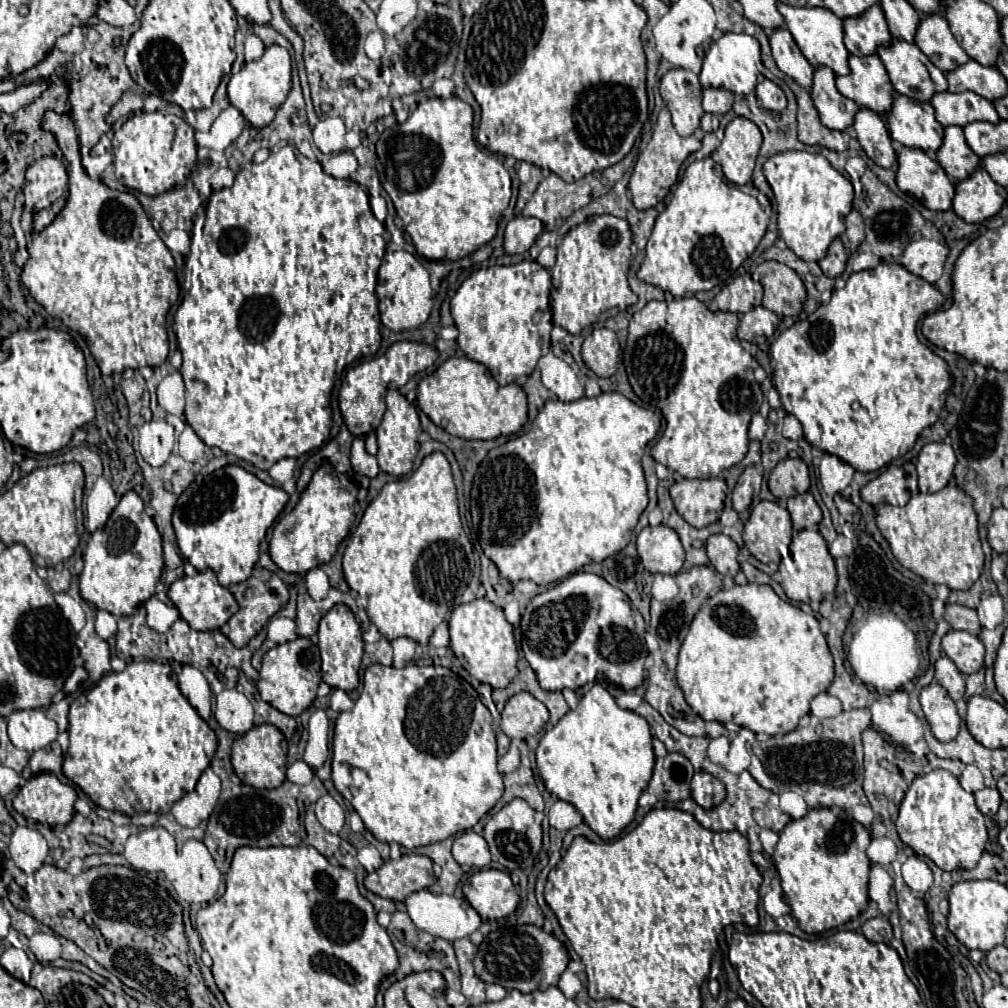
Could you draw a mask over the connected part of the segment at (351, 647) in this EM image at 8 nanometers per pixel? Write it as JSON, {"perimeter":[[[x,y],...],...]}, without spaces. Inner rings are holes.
{"perimeter":[[[339,603],[329,613],[321,619],[319,623],[319,651],[321,651],[321,673],[323,681],[331,685],[333,689],[343,689],[343,691],[353,691],[359,685],[359,667],[361,667],[361,657],[363,657],[363,637],[361,637],[361,627],[353,615],[353,611]]]}

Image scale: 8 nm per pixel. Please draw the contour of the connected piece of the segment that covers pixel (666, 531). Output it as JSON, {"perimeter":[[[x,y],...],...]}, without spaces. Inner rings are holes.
{"perimeter":[[[667,525],[645,527],[637,535],[637,551],[643,567],[649,573],[665,573],[675,575],[681,571],[685,561],[683,545],[673,529]]]}

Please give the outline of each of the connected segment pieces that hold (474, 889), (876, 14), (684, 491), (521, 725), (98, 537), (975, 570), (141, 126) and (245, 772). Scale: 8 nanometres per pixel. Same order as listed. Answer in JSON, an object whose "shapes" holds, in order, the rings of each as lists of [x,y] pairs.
{"shapes":[[[[481,869],[471,875],[463,885],[463,895],[484,922],[507,917],[519,905],[519,893],[509,873],[499,869]]],[[[871,5],[865,13],[857,17],[843,19],[845,29],[845,47],[853,55],[873,55],[879,45],[887,45],[891,41],[891,33],[879,5]]],[[[679,479],[669,491],[677,513],[689,525],[699,529],[719,521],[727,493],[723,479]]],[[[525,691],[513,695],[505,703],[501,715],[503,715],[501,729],[511,739],[525,739],[529,735],[537,735],[549,721],[547,707]]],[[[127,491],[105,527],[91,535],[83,561],[85,567],[79,577],[81,597],[97,609],[105,609],[117,617],[131,615],[155,593],[155,585],[163,573],[161,535],[135,491]]],[[[947,485],[937,493],[919,493],[905,507],[881,505],[877,509],[877,527],[889,541],[897,561],[929,583],[967,591],[981,575],[985,555],[979,541],[977,513],[973,499],[957,485]]],[[[169,111],[135,113],[123,123],[119,131],[115,131],[111,143],[117,181],[145,195],[159,195],[179,183],[185,183],[197,161],[197,143],[193,137],[193,127],[181,115]]],[[[269,723],[255,725],[249,733],[241,735],[233,743],[231,763],[237,773],[237,777],[251,787],[257,789],[275,789],[285,781],[285,769],[287,769],[287,741],[283,733]]]]}

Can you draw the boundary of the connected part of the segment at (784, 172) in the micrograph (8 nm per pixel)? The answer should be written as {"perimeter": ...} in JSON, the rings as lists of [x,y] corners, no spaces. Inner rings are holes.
{"perimeter":[[[787,151],[773,155],[765,161],[763,173],[771,185],[777,201],[777,227],[785,245],[803,261],[821,261],[827,253],[829,243],[845,231],[845,217],[853,207],[853,185],[847,177],[831,167],[831,163],[819,153]]]}

